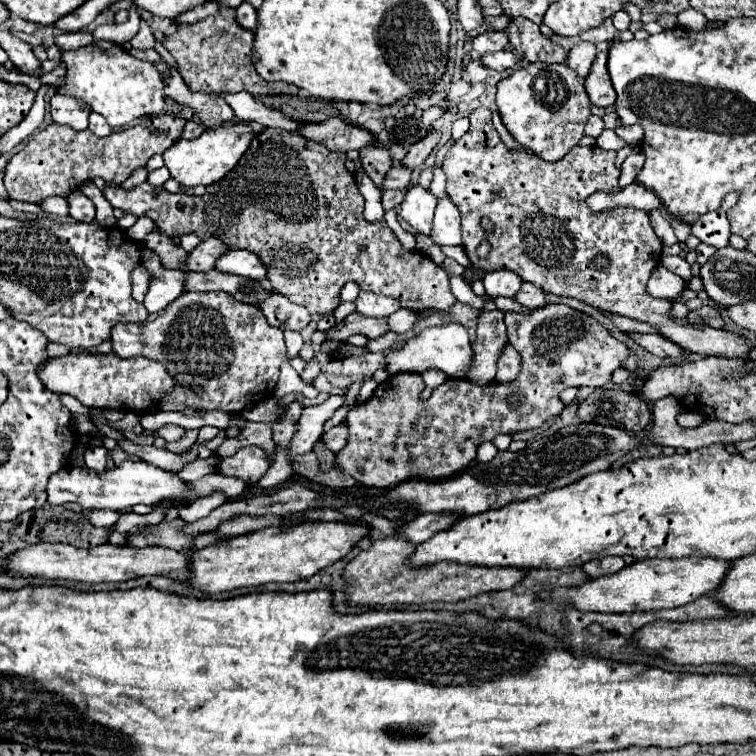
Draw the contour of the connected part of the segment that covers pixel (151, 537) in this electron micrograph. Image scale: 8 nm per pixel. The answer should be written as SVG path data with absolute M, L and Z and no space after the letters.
M182 518L164 520L164 522L156 524L150 530L150 534L140 534L140 532L130 534L128 540L126 540L126 544L128 546L136 546L136 548L158 544L158 546L172 548L176 552L188 554L190 552L190 546L192 546L192 540L196 540L202 534L186 534L184 532L184 526L186 526L186 522Z

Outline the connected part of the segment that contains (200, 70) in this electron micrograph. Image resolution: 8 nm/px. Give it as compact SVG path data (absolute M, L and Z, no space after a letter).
M220 6L220 14L208 16L196 24L180 24L172 36L166 36L164 46L178 62L178 72L184 82L194 90L206 94L212 92L250 92L252 96L276 96L276 94L298 94L298 86L286 82L266 82L260 78L252 64L254 34L240 28L234 20L234 8Z

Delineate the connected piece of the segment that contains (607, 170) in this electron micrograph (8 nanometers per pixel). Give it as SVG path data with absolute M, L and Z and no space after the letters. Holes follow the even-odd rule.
M476 108L470 114L468 132L456 140L456 144L450 148L442 164L446 178L448 178L446 192L462 214L462 246L472 266L482 268L486 272L510 270L518 274L524 282L540 286L544 292L552 292L558 296L570 296L586 304L592 304L600 310L648 322L656 326L660 334L666 336L668 340L700 356L742 358L742 360L750 358L750 352L754 350L754 346L748 342L748 338L734 334L734 332L716 330L710 326L692 326L688 320L674 320L668 316L672 302L652 298L646 292L646 282L652 270L660 264L660 256L662 256L662 242L652 230L648 212L634 210L634 208L592 212L586 206L586 198L596 190L608 190L608 192L620 190L618 186L620 170L614 166L614 158L616 158L616 152L606 152L598 146L586 146L586 148L574 146L566 154L566 158L558 162L546 162L528 150L524 152L510 150L500 140L496 128L492 126L492 112L488 108ZM482 218L488 218L492 222L492 232L486 232L482 228L480 224ZM482 240L488 240L492 246L486 260L480 260L476 256L476 246ZM596 254L606 254L610 258L610 268L594 270L590 266L590 260Z

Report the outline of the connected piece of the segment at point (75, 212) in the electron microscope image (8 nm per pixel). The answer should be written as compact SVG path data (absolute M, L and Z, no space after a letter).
M74 190L74 194L70 194L68 204L70 204L70 216L72 218L76 218L80 222L92 222L94 220L94 214L96 214L94 202L90 198L86 198L80 190Z

